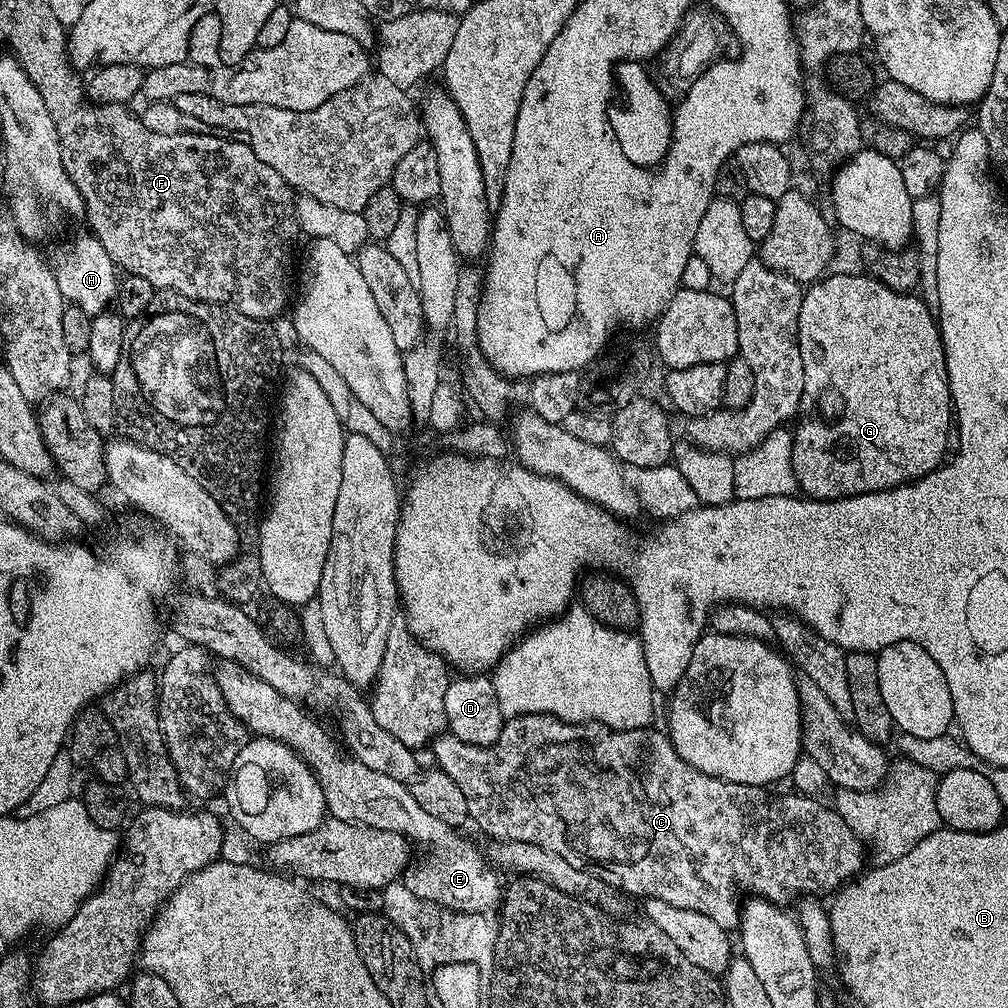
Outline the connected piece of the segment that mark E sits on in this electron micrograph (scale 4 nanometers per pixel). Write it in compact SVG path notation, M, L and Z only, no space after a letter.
M221 659L218 666L214 668L216 685L220 687L222 698L228 704L228 709L232 711L240 721L244 723L245 728L253 737L263 738L265 740L277 740L286 746L294 749L299 756L306 762L306 766L312 768L313 774L318 778L322 786L324 795L324 806L327 815L334 820L351 820L354 824L367 824L373 828L381 828L387 832L398 832L413 841L421 840L434 855L429 860L424 860L421 864L413 863L404 869L402 873L402 883L410 894L418 894L426 902L435 902L448 908L451 912L483 912L487 913L488 908L492 908L501 903L502 883L495 867L489 866L483 855L476 853L476 848L472 844L467 844L459 835L459 831L454 830L446 822L438 822L418 802L414 802L414 794L411 787L402 781L394 781L389 775L380 774L375 770L370 770L362 762L353 759L351 755L340 753L339 748L332 742L329 734L320 726L319 722L312 716L307 716L303 712L301 705L295 700L290 700L278 694L274 686L270 686L259 677L247 672L240 667L236 660Z

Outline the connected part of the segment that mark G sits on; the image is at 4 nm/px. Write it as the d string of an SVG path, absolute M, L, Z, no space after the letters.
M852 272L832 275L825 275L807 285L802 298L802 310L798 314L798 342L802 354L804 389L800 399L798 419L795 421L796 428L794 427L792 432L792 461L799 491L813 500L840 500L843 496L886 492L899 484L911 484L913 480L930 474L935 468L945 463L944 451L948 448L948 431L951 433L954 428L952 395L948 385L944 343L940 337L940 325L933 309L929 308L919 295L890 290L870 275L855 276Z

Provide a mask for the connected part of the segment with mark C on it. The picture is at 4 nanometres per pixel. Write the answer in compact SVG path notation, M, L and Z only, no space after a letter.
M541 712L534 714L522 714L521 716L509 716L502 726L502 734L498 742L490 747L474 746L470 742L462 742L462 738L451 734L441 734L432 741L430 751L436 759L435 767L444 772L450 778L454 778L455 784L462 789L466 797L466 810L468 819L474 825L477 824L488 836L493 836L493 841L513 840L514 842L530 842L534 846L542 846L558 858L564 858L578 870L590 873L609 887L624 892L641 892L641 897L670 902L670 906L682 906L682 910L698 910L706 914L706 918L714 918L718 926L732 930L738 924L738 904L728 892L704 892L704 864L721 872L728 880L733 880L740 888L752 892L753 897L769 900L771 904L779 906L787 905L787 900L795 901L800 898L816 898L819 892L835 893L837 889L848 883L865 867L866 848L860 837L856 836L850 826L841 818L835 807L823 808L812 798L805 798L799 794L792 796L768 796L769 789L764 786L750 786L738 782L726 782L722 778L714 778L710 774L702 774L690 762L686 762L674 750L672 741L663 731L655 732L655 727L635 728L611 728L600 724L597 720L588 720L585 724L570 724L567 720L559 720L556 716L547 716Z

